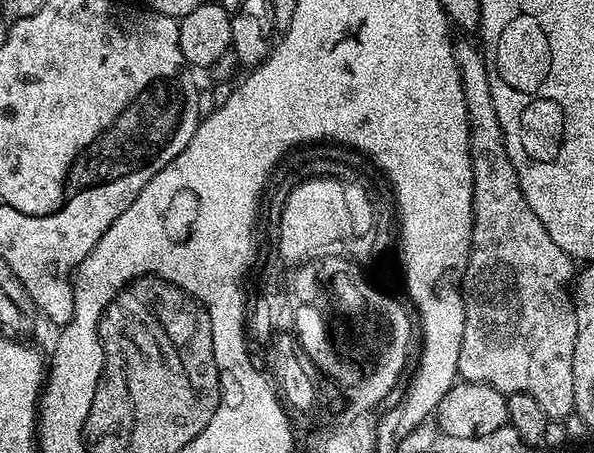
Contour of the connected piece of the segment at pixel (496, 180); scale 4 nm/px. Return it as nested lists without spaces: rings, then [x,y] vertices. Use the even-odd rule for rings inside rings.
[[[458,39],[453,45],[455,62],[461,71],[463,82],[463,98],[467,98],[467,110],[469,111],[469,149],[471,150],[471,166],[473,167],[473,245],[469,251],[469,261],[465,267],[465,273],[461,279],[461,296],[465,299],[465,325],[463,326],[463,346],[459,346],[459,366],[457,375],[465,382],[479,382],[491,386],[495,390],[504,392],[522,392],[531,394],[539,406],[548,414],[550,420],[564,421],[565,416],[574,415],[573,403],[575,402],[575,374],[571,372],[571,358],[575,354],[575,330],[577,329],[577,312],[573,309],[573,294],[571,285],[575,279],[575,261],[568,256],[559,246],[555,246],[551,234],[535,218],[535,210],[527,206],[527,198],[523,198],[523,190],[519,186],[519,178],[515,174],[515,166],[509,160],[505,149],[505,141],[501,139],[501,127],[499,126],[499,114],[495,114],[495,101],[491,99],[491,82],[489,72],[485,69],[485,57],[476,43],[468,44],[465,40]]]

